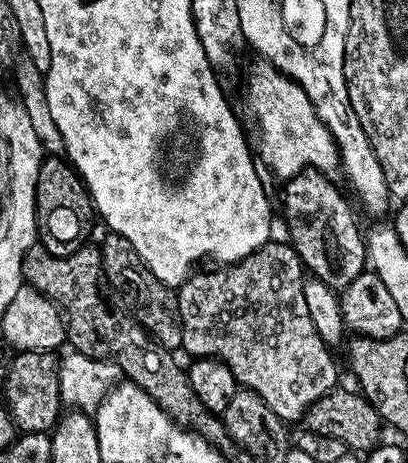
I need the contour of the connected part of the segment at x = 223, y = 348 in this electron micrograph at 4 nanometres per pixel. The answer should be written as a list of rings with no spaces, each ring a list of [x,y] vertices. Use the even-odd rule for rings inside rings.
[[[310,168],[300,170],[284,183],[285,220],[289,224],[289,238],[298,255],[291,247],[270,240],[241,262],[221,264],[213,268],[217,270],[205,270],[202,274],[190,273],[176,291],[179,316],[182,317],[181,345],[184,352],[193,358],[218,358],[227,364],[238,383],[244,389],[263,396],[263,400],[267,400],[267,408],[287,424],[304,419],[311,404],[338,385],[333,354],[319,336],[311,320],[311,312],[307,312],[307,300],[303,300],[307,274],[301,271],[301,262],[312,277],[323,280],[323,284],[338,292],[349,286],[351,280],[355,280],[355,276],[359,276],[367,266],[367,242],[363,230],[361,234],[348,200],[341,195],[333,180],[330,175]]]

